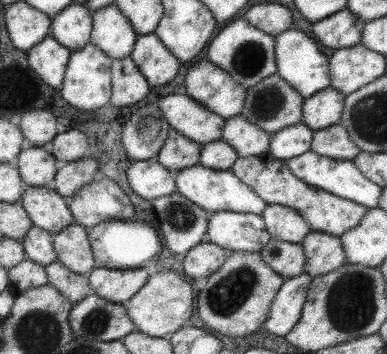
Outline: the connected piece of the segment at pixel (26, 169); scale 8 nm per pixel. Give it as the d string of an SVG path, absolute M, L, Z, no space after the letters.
M41 147L21 150L17 156L17 171L27 186L45 186L52 182L57 171L56 159Z

